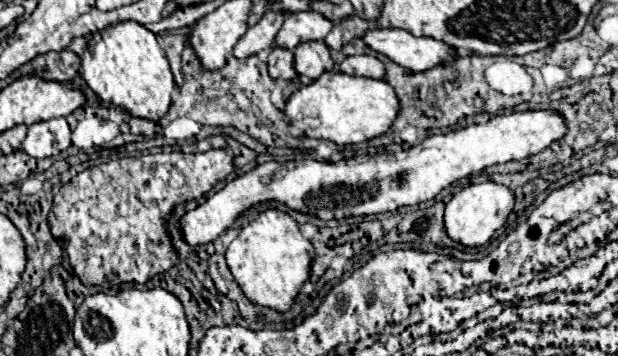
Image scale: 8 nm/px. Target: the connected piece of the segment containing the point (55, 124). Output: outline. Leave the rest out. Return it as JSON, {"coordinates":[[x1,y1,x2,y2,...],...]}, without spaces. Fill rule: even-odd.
{"coordinates":[[52,118,28,128,22,150,34,158,48,158,66,150,70,144,70,126,66,118]]}

